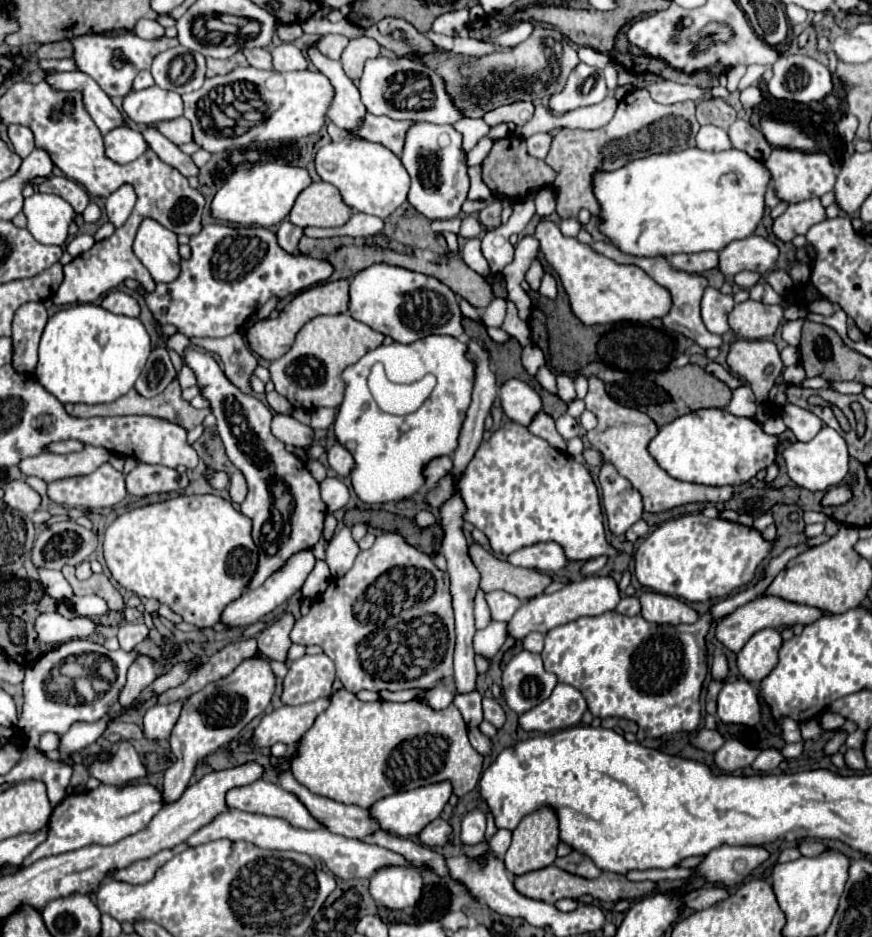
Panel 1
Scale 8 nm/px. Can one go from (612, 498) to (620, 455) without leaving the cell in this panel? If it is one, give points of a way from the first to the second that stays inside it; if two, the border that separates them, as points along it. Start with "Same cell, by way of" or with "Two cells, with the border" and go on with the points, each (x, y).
Two cells, with the border (589, 446), (599, 450), (602, 457), (607, 462), (613, 464), (630, 482), (630, 485), (633, 485), (633, 488), (636, 488), (641, 493), (644, 511)

